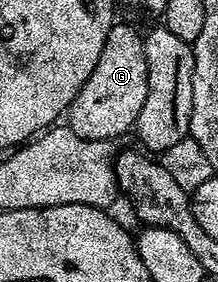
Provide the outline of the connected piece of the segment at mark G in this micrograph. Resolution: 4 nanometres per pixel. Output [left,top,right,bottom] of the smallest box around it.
[68,22,148,141]

